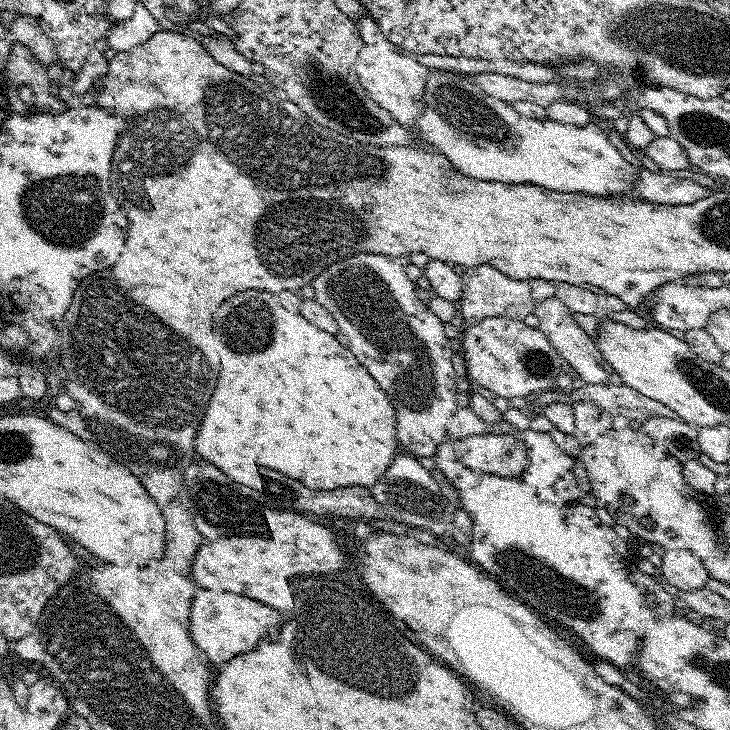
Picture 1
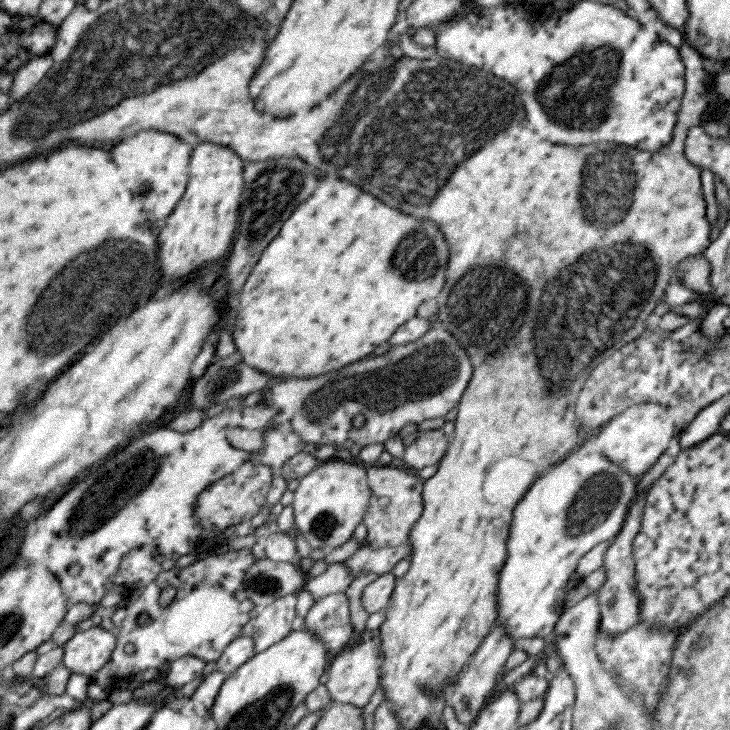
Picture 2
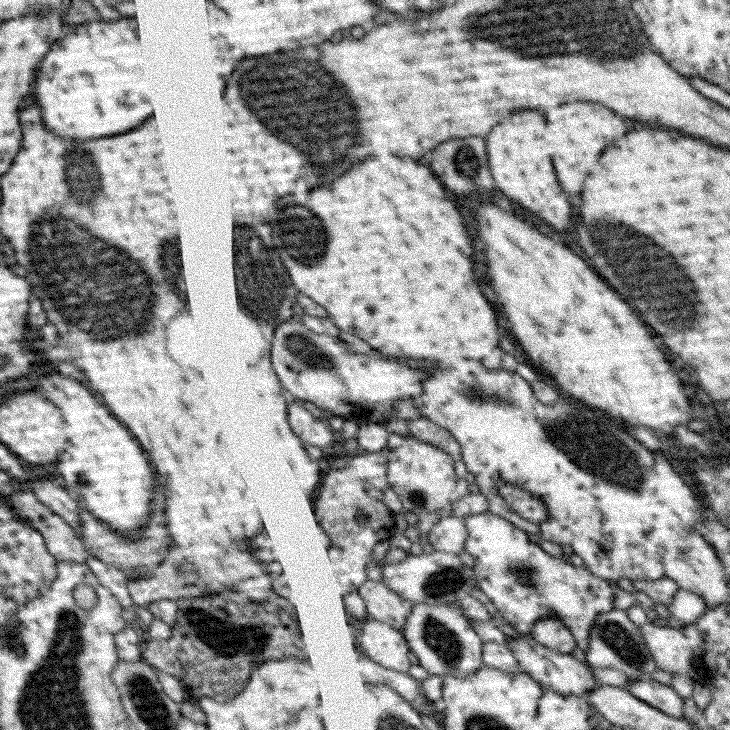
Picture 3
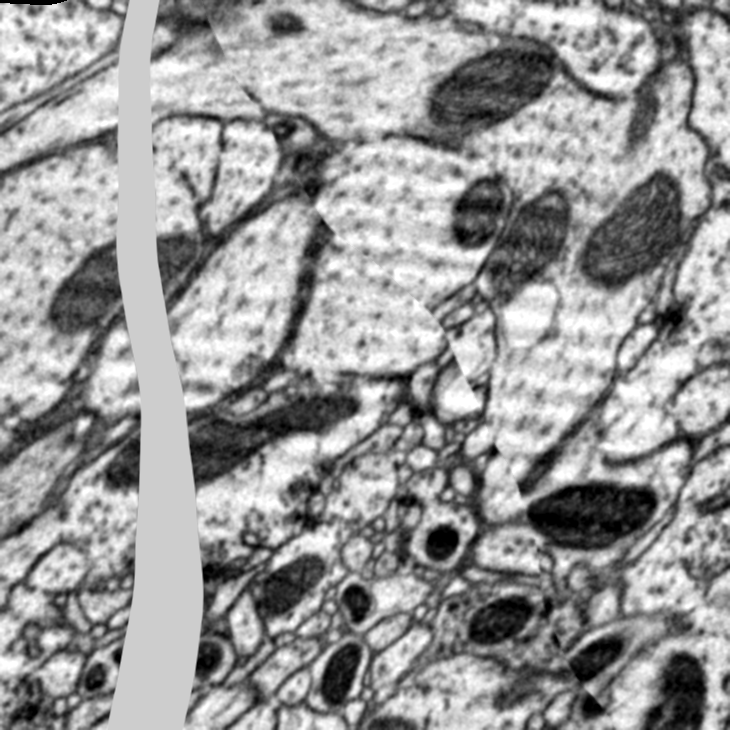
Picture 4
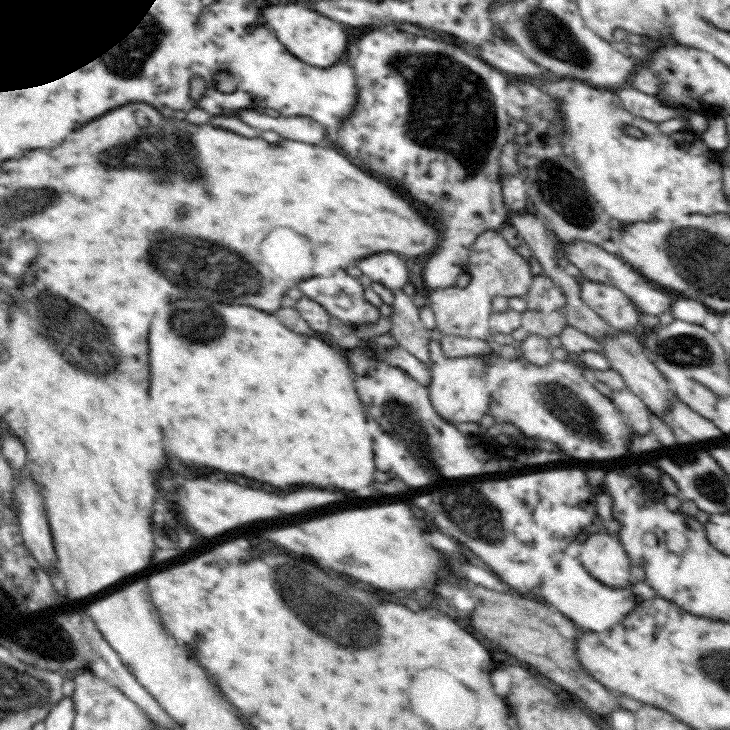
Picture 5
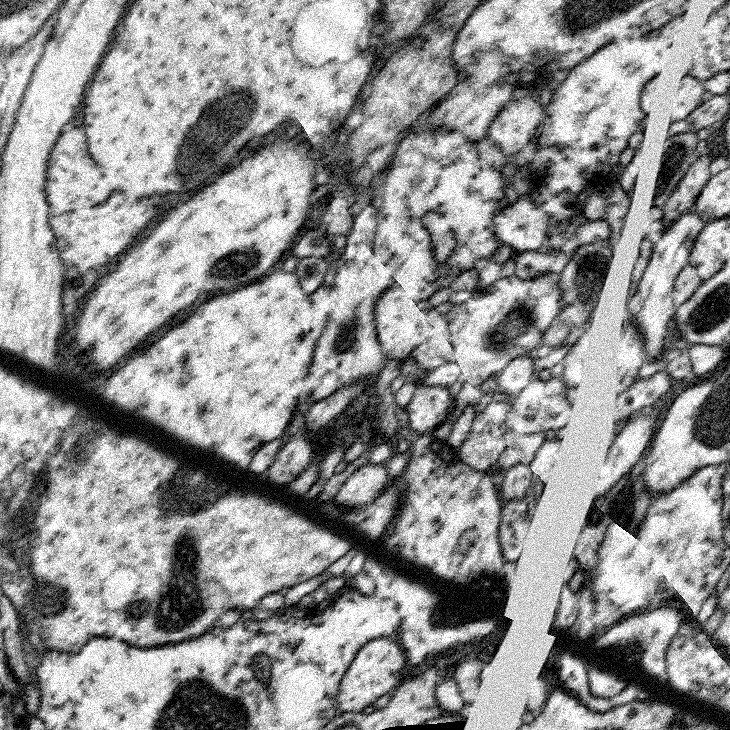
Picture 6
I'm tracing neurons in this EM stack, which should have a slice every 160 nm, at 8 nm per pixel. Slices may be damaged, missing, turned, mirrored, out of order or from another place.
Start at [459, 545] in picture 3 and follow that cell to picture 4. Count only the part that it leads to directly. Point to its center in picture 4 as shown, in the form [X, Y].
[355, 554]

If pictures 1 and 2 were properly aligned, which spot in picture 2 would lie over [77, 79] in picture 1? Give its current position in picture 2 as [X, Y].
[714, 130]

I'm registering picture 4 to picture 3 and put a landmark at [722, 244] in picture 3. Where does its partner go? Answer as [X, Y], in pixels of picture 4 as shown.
[16, 265]

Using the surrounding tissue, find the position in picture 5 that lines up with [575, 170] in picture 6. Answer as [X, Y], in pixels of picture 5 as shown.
[627, 487]

